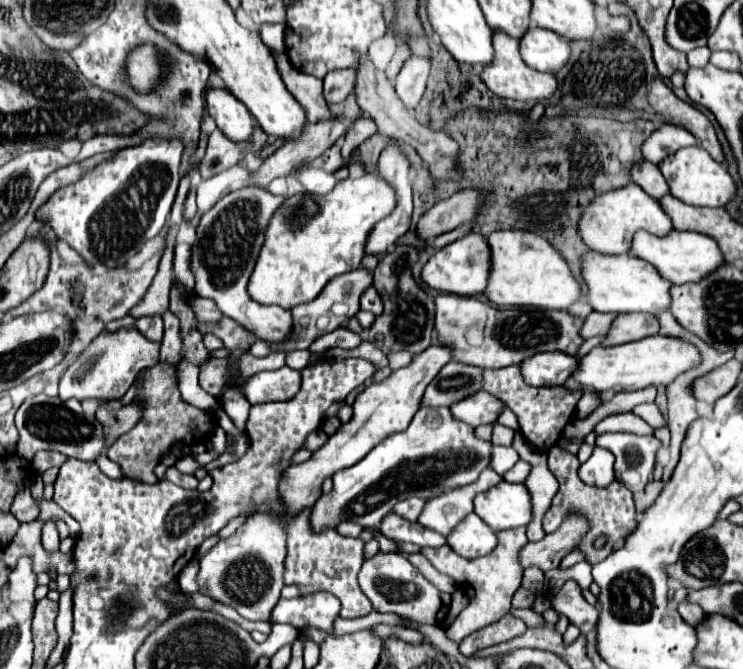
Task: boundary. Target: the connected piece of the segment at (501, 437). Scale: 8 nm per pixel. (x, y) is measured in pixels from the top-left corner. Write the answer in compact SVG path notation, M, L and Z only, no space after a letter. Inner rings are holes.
M498 422L494 424L494 434L492 434L492 442L498 446L512 446L514 440L514 432L506 426L500 426Z

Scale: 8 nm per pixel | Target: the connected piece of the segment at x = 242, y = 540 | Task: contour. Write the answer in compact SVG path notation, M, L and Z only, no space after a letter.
M254 514L254 518L248 518L244 522L244 526L240 526L226 540L220 540L200 560L198 584L200 584L204 594L220 600L222 604L232 606L246 620L270 622L270 610L274 610L274 606L278 604L280 590L284 586L284 582L282 582L284 558L286 558L286 522L282 522L282 518L274 518L274 514Z

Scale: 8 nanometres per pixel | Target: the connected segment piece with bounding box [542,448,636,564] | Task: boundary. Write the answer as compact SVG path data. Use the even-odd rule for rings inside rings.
M552 448L548 450L548 468L550 472L556 476L556 480L560 482L560 488L552 500L552 506L548 508L548 512L544 514L542 526L544 532L550 534L554 532L560 522L564 520L564 514L568 514L570 510L580 510L586 518L590 518L590 532L582 538L580 542L580 550L586 554L586 560L590 564L596 564L600 560L606 558L606 554L610 554L614 550L614 542L616 540L624 540L634 528L636 528L636 512L634 512L634 500L632 500L632 492L620 484L618 480L614 480L610 486L606 488L596 488L596 486L588 486L578 478L578 458L562 448ZM598 536L606 538L606 544L602 548L594 548L594 540Z

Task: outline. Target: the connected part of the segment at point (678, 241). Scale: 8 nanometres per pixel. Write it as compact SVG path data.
M638 230L638 234L634 234L632 254L636 258L650 262L658 270L658 274L662 274L662 278L666 278L672 284L698 282L700 278L704 278L724 262L716 242L710 236L698 232L678 232L678 230L672 230L666 236L654 236L650 232Z

